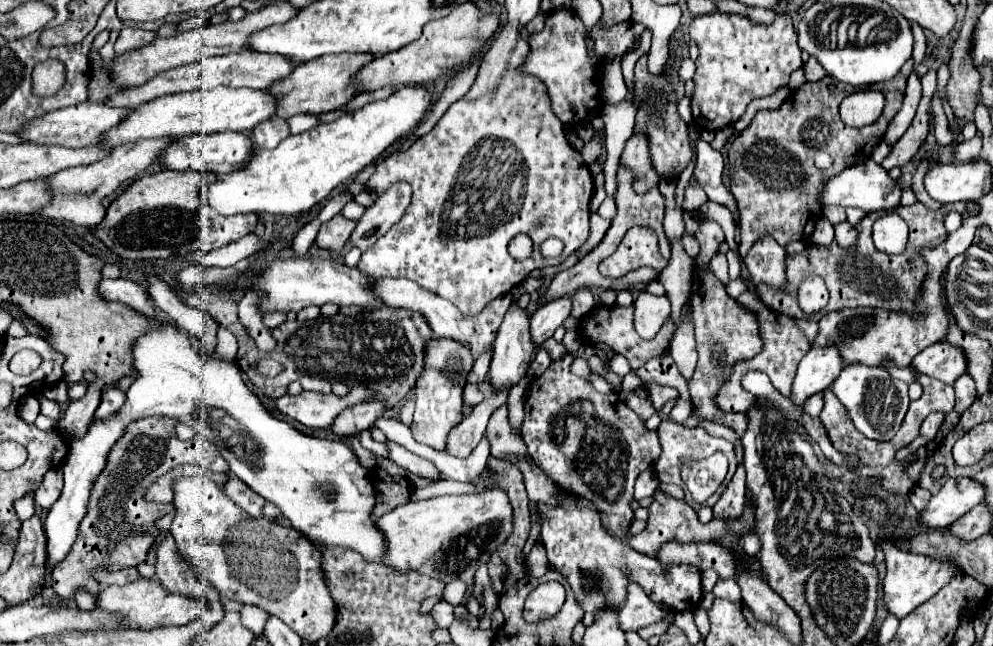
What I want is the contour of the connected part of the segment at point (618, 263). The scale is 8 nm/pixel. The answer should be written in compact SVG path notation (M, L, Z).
M632 227L618 245L618 249L600 263L600 273L619 278L642 266L662 271L666 267L666 259L660 255L656 235L652 229Z

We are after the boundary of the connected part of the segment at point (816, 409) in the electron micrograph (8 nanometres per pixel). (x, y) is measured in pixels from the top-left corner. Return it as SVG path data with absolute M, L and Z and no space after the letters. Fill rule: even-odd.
M818 393L818 395L812 395L808 401L806 401L806 405L804 405L804 409L806 409L806 413L810 413L810 415L820 415L820 411L822 411L822 405L824 405L824 395L822 393Z

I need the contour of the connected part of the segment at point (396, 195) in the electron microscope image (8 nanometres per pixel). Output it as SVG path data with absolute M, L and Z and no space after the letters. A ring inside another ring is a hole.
M394 183L388 191L384 191L384 195L380 195L378 201L360 217L358 227L350 237L352 245L362 251L370 249L394 223L402 219L406 207L410 205L410 195L412 189L408 183Z

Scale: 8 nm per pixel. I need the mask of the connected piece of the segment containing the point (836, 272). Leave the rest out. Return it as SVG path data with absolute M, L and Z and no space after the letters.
M920 202L910 205L910 207L896 207L896 213L900 217L904 215L904 219L910 227L910 233L912 233L908 237L908 245L906 245L902 255L880 253L872 243L874 221L878 217L892 213L892 211L868 213L860 223L856 223L858 237L856 237L856 243L852 247L840 247L836 241L832 241L830 245L810 243L802 253L786 255L786 285L784 285L784 291L776 291L776 287L760 285L760 287L756 287L758 295L774 311L790 315L794 319L804 319L806 315L800 309L796 309L796 289L806 275L818 273L826 281L826 287L830 291L830 301L822 311L818 311L816 315L806 317L806 319L818 321L822 315L836 311L836 309L844 309L844 307L880 307L880 309L886 309L886 311L900 311L900 313L906 313L906 315L914 315L916 299L920 297L920 289L922 289L922 283L924 283L927 275L927 265L924 263L919 250L938 247L940 243L944 243L948 235L944 227L944 215L950 211L962 213L965 207L966 202L946 204L938 210L924 209L924 205Z

